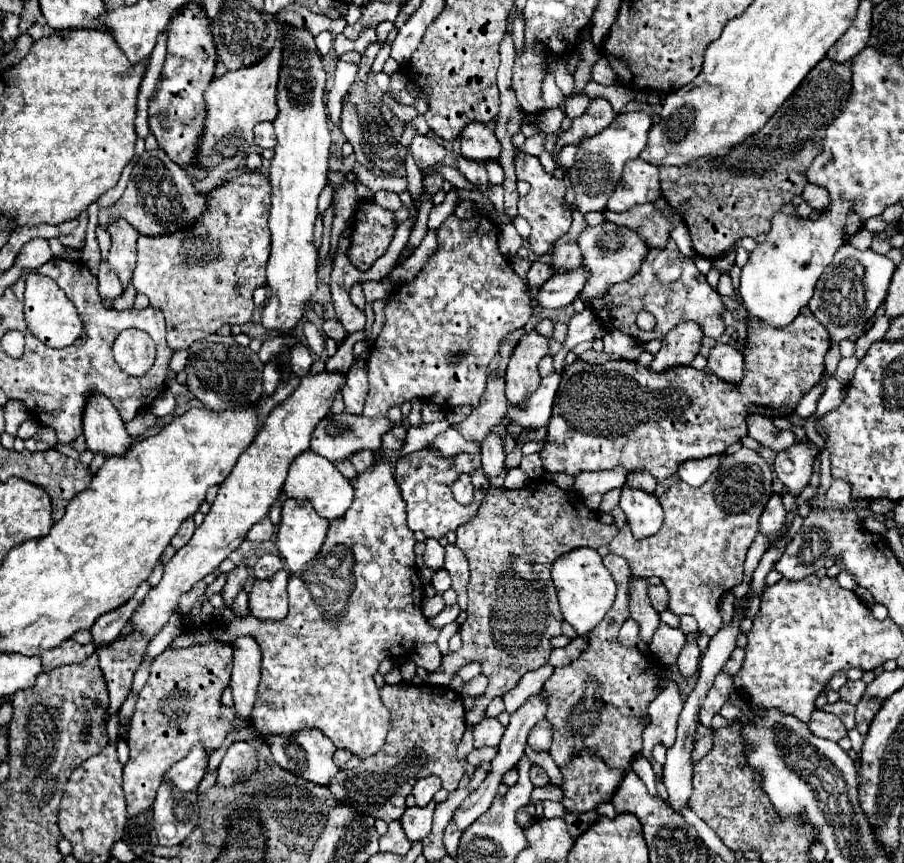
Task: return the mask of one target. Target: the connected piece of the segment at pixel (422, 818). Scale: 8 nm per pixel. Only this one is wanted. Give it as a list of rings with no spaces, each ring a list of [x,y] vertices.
[[[431,800],[427,806],[423,806],[423,808],[413,806],[403,814],[403,818],[401,818],[403,820],[403,830],[405,830],[405,834],[411,842],[423,840],[431,832],[433,810],[435,810],[435,802]]]

